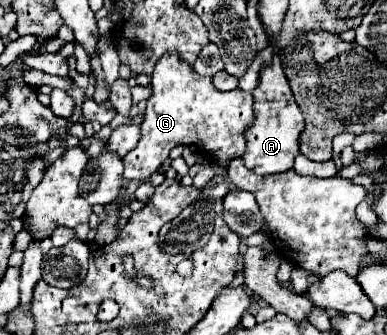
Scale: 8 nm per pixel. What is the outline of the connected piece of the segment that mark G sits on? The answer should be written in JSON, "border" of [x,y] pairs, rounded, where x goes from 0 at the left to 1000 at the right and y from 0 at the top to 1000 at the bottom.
{"border":[[[421,164],[421,176],[411,176],[411,188],[401,194],[395,224],[390,224],[390,266],[395,266],[395,284],[380,296],[375,355],[364,367],[359,433],[318,469],[323,534],[380,540],[437,469],[437,451],[463,427],[514,433],[514,439],[525,433],[540,451],[540,463],[550,463],[550,475],[566,487],[581,487],[597,469],[623,469],[633,457],[633,391],[654,367],[649,355],[659,355],[649,278],[633,278],[623,266],[602,266],[602,272],[581,272],[581,278],[561,272],[545,248],[545,230],[499,218],[499,206],[483,200],[473,182],[463,182],[457,164]]]}

